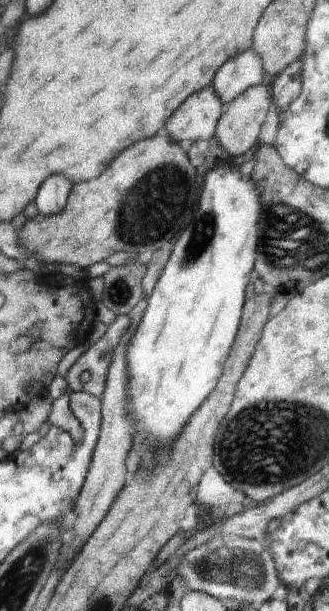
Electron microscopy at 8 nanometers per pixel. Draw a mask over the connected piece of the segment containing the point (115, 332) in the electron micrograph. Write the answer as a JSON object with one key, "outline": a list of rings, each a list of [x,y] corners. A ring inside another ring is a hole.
{"outline":[[[116,315],[106,333],[94,345],[90,345],[74,363],[65,377],[72,392],[86,391],[90,395],[96,395],[98,399],[102,398],[114,351],[130,329],[131,318],[132,315]],[[82,373],[90,373],[90,379],[86,383],[82,383]]]}

